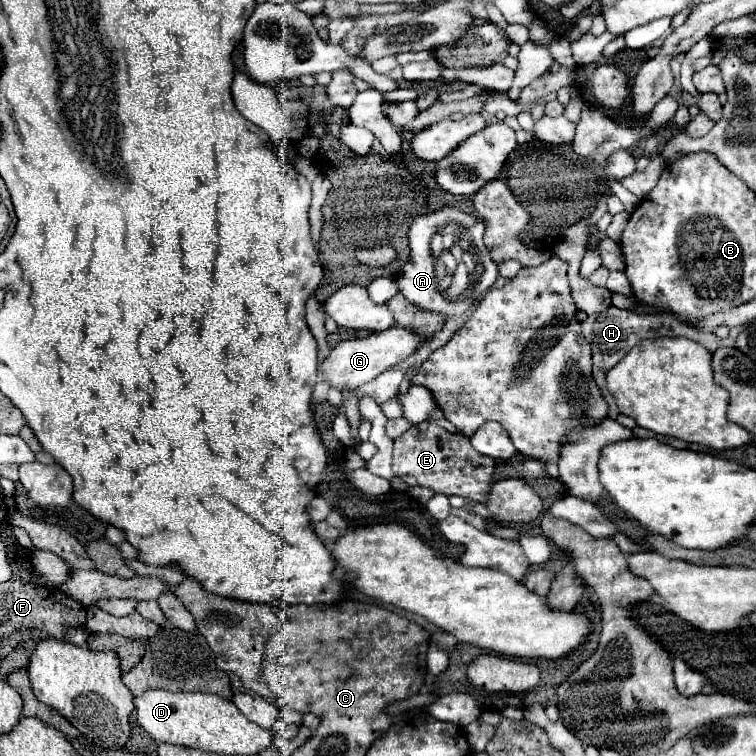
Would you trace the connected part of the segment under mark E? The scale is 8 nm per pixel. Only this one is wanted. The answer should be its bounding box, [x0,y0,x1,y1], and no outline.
[393,420,495,504]

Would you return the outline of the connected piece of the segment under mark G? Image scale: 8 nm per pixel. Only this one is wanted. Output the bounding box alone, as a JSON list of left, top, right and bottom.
[323,328,429,390]

